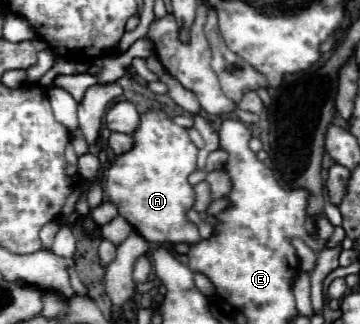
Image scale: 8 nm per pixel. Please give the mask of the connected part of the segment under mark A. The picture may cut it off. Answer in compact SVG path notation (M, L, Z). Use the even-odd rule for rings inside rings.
M150 110L140 116L140 126L134 132L136 148L118 156L104 176L104 190L118 212L140 232L142 238L156 244L196 244L200 242L198 228L186 218L186 210L194 204L194 190L188 184L188 174L196 170L198 148L188 132L170 122L164 112Z

